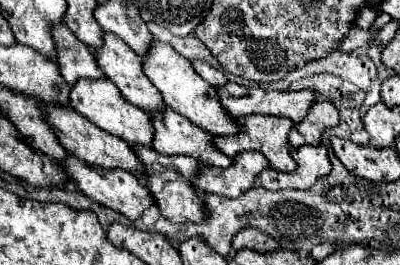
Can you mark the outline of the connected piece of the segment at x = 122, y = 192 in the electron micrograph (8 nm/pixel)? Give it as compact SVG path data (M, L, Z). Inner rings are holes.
M74 154L68 156L70 160L66 160L62 166L66 168L66 172L70 172L72 180L76 182L76 186L92 200L124 214L130 222L136 222L142 218L142 214L150 208L150 206L156 206L156 200L154 196L150 194L150 190L136 178L132 176L130 172L124 172L124 170L102 170L102 168L96 168L96 166L88 166L86 162L78 160Z

